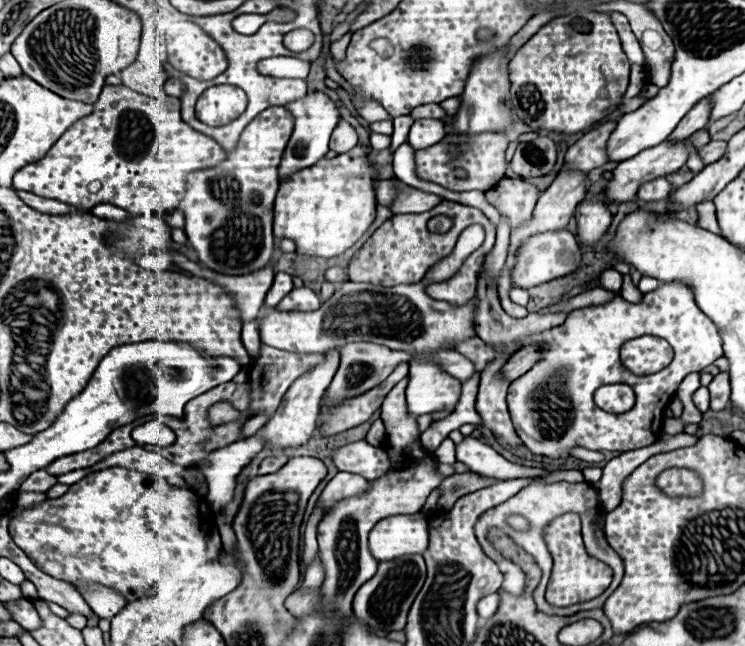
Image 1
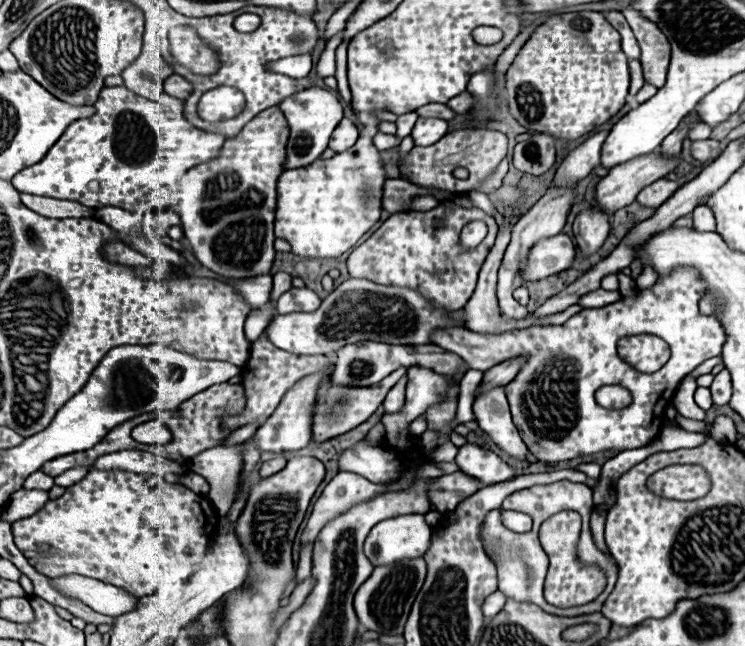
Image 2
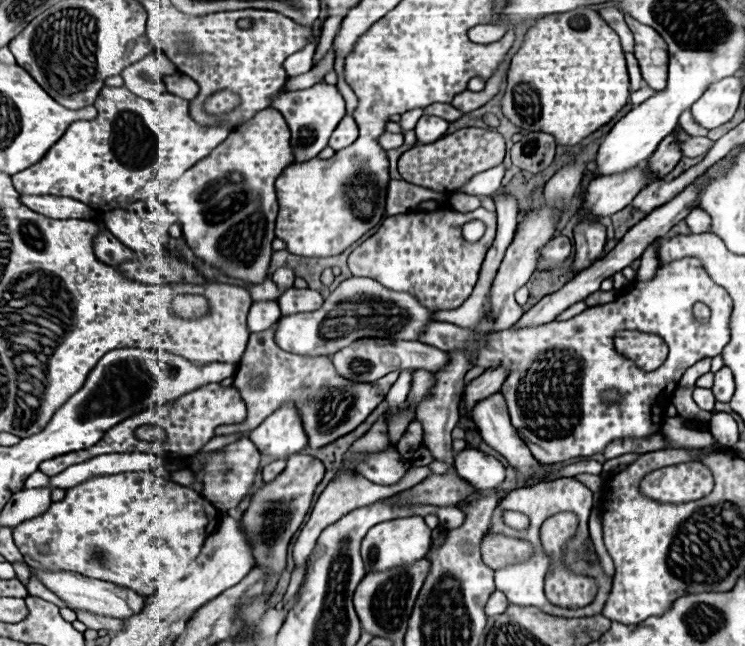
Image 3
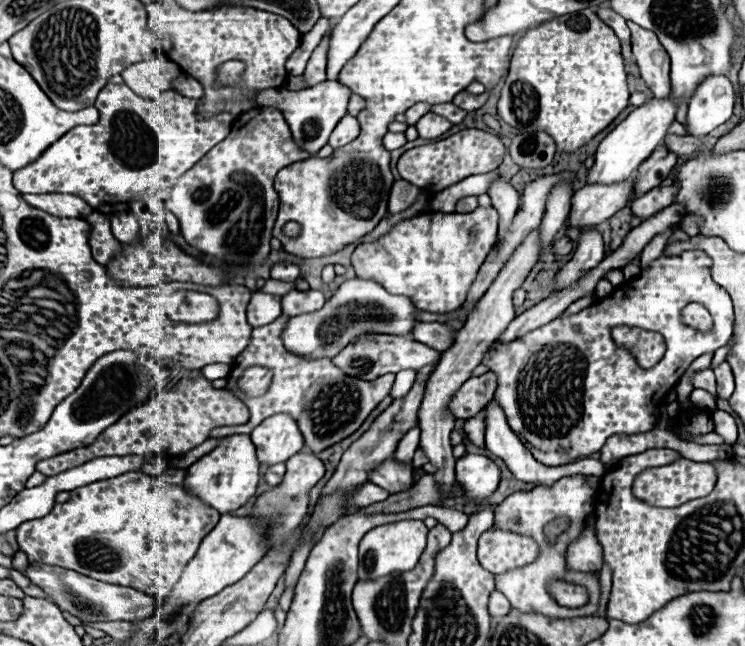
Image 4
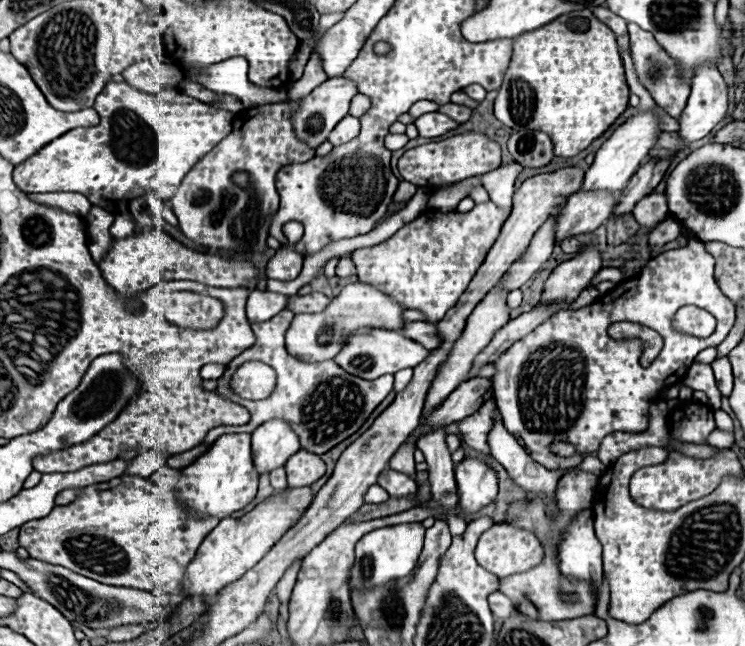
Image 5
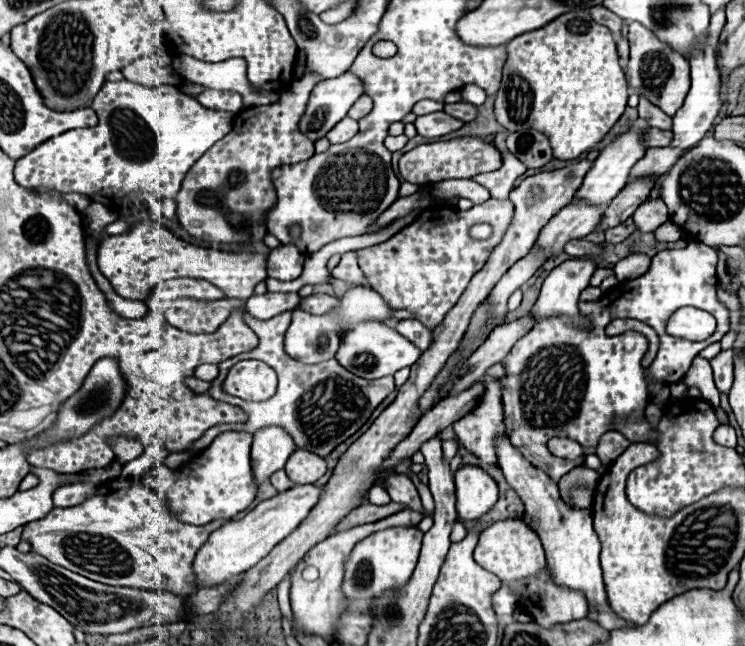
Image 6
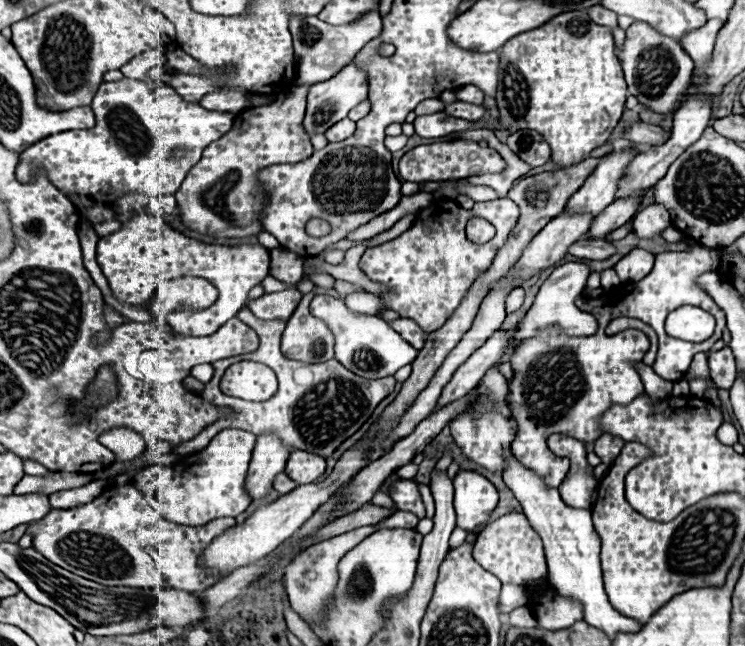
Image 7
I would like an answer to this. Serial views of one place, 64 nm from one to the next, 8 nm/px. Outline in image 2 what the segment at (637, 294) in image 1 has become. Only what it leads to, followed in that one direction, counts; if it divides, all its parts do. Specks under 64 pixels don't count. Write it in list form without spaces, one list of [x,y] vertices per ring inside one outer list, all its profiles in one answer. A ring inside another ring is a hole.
[[[618,274],[618,292],[622,294],[622,296],[630,296],[630,294],[634,294],[634,290],[636,290],[636,282],[630,278],[630,276],[626,276],[626,274]]]

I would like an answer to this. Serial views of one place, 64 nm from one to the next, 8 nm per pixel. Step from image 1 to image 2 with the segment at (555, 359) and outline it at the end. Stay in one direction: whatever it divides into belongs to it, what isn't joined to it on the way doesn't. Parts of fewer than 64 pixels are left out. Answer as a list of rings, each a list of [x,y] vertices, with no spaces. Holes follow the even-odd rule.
[[[678,266],[672,270],[668,276],[658,276],[656,284],[650,288],[638,288],[634,296],[630,298],[620,298],[614,304],[602,306],[602,308],[584,308],[572,320],[564,324],[552,324],[552,326],[532,326],[532,328],[522,328],[516,332],[502,332],[498,336],[482,336],[478,332],[472,332],[468,328],[438,328],[432,332],[430,342],[448,350],[456,352],[470,368],[476,370],[488,370],[494,364],[500,364],[510,358],[524,356],[526,364],[520,368],[520,374],[512,382],[504,386],[512,420],[516,428],[520,430],[520,436],[526,440],[538,444],[542,450],[532,452],[538,460],[542,462],[560,462],[560,460],[570,460],[582,454],[596,454],[604,452],[610,448],[618,450],[630,450],[630,448],[642,448],[648,446],[660,432],[662,422],[664,422],[664,412],[678,384],[684,380],[688,372],[692,372],[698,364],[702,364],[708,358],[716,358],[722,354],[722,346],[726,342],[726,332],[718,316],[700,316],[698,314],[698,302],[704,296],[708,284],[700,276],[696,268],[686,268]],[[632,334],[656,334],[664,342],[668,342],[672,356],[664,364],[662,370],[654,374],[642,374],[634,370],[628,362],[620,360],[616,354],[616,342],[624,336]],[[606,384],[618,384],[630,390],[632,402],[622,408],[622,410],[606,410],[596,404],[594,394],[598,388]]]

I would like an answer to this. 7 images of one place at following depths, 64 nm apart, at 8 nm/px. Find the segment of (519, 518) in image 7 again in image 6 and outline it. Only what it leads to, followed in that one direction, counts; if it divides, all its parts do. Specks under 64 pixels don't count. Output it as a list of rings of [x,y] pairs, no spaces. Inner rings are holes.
[[[512,516],[494,522],[488,526],[480,538],[478,546],[474,550],[474,560],[486,568],[488,572],[496,574],[502,582],[516,582],[520,578],[536,576],[546,568],[546,558],[544,558],[544,548],[536,532],[528,524],[524,524],[522,516]]]

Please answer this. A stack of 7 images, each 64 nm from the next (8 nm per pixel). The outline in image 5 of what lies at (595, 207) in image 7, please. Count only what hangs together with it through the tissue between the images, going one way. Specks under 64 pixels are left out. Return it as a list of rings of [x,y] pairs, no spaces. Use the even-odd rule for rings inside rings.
[[[638,112],[636,116],[632,116],[596,152],[594,164],[586,170],[586,178],[584,178],[582,190],[584,192],[592,192],[592,190],[620,192],[620,190],[624,190],[624,186],[628,184],[628,180],[634,176],[634,172],[638,170],[638,166],[648,158],[648,152],[654,148],[658,132],[660,132],[658,118],[654,114],[650,114],[650,112]]]

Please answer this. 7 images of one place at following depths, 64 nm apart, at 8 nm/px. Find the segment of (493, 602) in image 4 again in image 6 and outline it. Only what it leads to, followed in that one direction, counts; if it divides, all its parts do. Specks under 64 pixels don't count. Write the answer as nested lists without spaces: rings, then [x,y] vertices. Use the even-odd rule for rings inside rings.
[[[504,584],[504,586],[492,596],[492,602],[494,602],[494,610],[496,610],[498,616],[512,614],[512,612],[514,612],[514,604],[516,604],[516,594]]]

